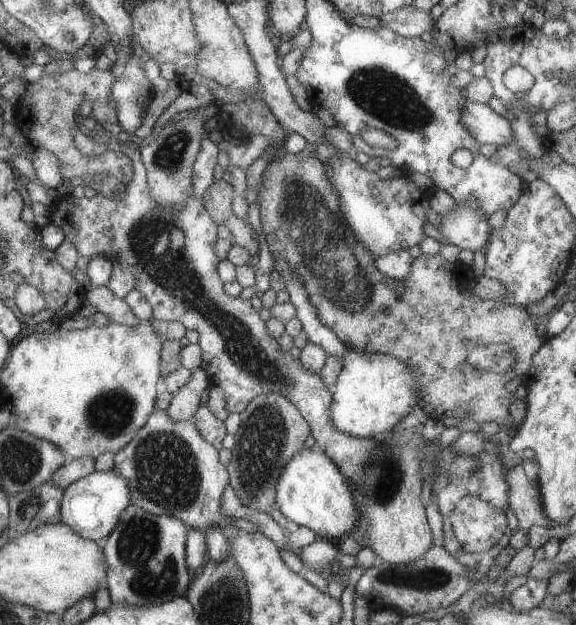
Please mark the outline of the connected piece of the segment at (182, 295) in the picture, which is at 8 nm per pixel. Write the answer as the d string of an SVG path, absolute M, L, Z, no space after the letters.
M129 145L129 149L125 149L124 153L132 159L134 167L132 179L126 185L127 195L121 202L106 199L98 193L91 198L75 198L72 194L62 197L58 195L50 208L48 223L51 221L61 227L65 239L75 245L79 255L84 255L90 260L97 255L103 255L111 261L126 262L136 276L136 289L152 306L154 318L169 322L179 321L186 329L197 331L202 353L201 368L208 372L212 385L222 388L230 414L240 415L252 399L262 394L280 394L293 403L308 422L310 433L315 439L315 448L336 464L358 497L367 465L379 451L379 441L375 438L354 437L336 428L330 411L332 389L327 387L318 374L305 370L302 362L293 358L291 352L281 350L278 339L270 336L266 322L260 318L258 310L252 307L250 300L244 300L240 296L229 296L224 291L225 283L218 277L219 260L213 247L214 241L218 239L219 225L203 206L203 199L197 198L191 189L182 212L171 212L161 208L151 198L149 185L146 185L147 171L144 164L140 165L138 147Z

